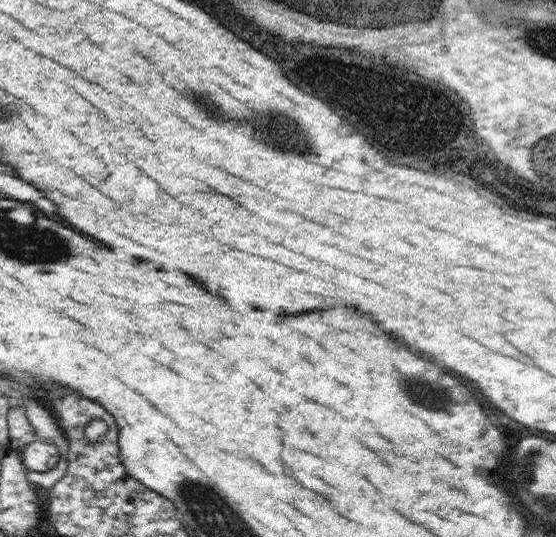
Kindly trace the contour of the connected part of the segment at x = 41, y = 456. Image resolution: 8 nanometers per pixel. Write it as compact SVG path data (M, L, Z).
M41 440L29 442L25 448L19 450L23 466L31 472L49 472L57 466L59 462L59 450L55 444L47 444Z

